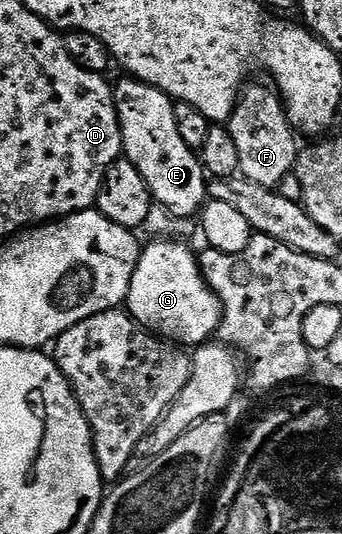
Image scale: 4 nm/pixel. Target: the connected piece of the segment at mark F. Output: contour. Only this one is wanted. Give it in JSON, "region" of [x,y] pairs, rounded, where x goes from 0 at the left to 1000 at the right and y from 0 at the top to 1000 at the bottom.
{"region":[[[760,157],[716,163],[661,238],[696,281],[699,328],[731,341],[754,341],[754,348],[807,356],[839,330],[857,328],[871,290],[871,249],[842,227],[816,170],[787,165]]]}

